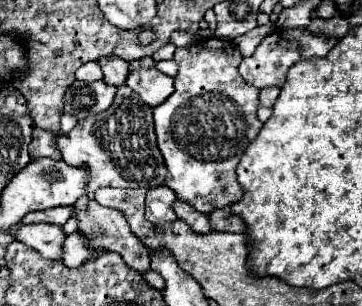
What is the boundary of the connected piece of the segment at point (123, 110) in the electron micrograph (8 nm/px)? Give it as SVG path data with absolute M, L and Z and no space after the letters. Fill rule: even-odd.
M129 86L117 88L115 102L109 110L101 112L93 124L91 120L81 120L69 134L59 134L57 148L67 164L83 164L91 170L87 192L95 192L103 186L149 190L165 184L167 170L153 130L153 112ZM131 96L133 102L129 102Z

